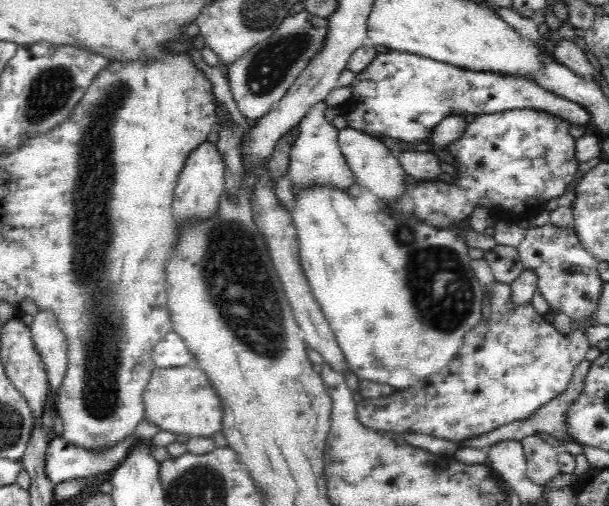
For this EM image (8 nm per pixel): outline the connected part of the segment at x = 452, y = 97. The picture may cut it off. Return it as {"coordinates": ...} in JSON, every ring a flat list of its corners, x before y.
{"coordinates":[[395,50,375,54,371,63,367,64,365,68,361,68,361,72,354,74,353,82,349,84,349,87,351,90,349,100,339,106,342,114,345,115,347,126,376,139,389,137,399,142,405,142,407,145,429,144,432,140,433,128,448,116,465,117,467,114,486,115,513,109,534,108,562,116,564,120,568,120,572,124,579,124,581,127,591,120,583,106,547,92,529,78,508,74,508,72,485,72,483,70,477,72]]}

